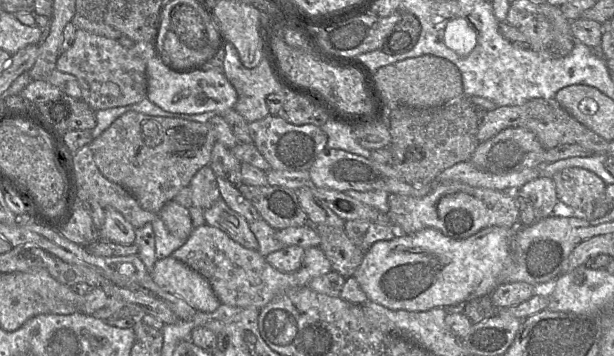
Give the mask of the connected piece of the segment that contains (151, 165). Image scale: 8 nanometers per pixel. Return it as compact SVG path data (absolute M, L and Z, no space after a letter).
M128 111L118 117L102 134L89 144L93 159L104 177L130 192L139 205L158 213L165 203L188 186L195 173L210 163L216 132L209 123L199 123L180 118L151 116Z

